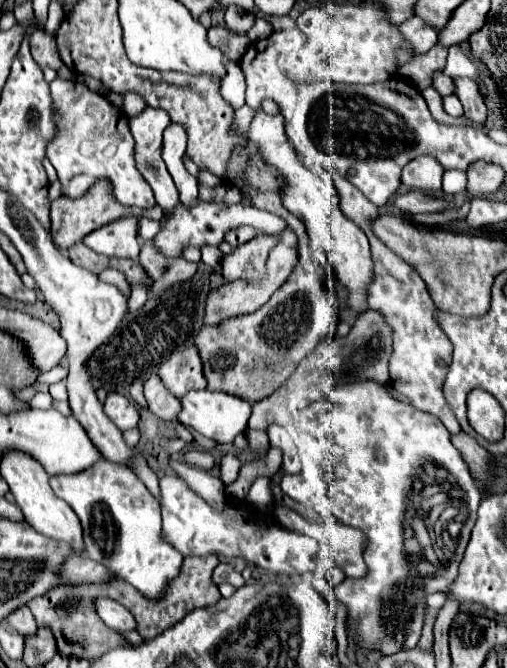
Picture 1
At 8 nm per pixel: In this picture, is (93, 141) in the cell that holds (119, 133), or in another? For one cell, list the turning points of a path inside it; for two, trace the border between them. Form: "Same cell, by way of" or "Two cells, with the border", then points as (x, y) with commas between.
Same cell, by way of (106, 140)

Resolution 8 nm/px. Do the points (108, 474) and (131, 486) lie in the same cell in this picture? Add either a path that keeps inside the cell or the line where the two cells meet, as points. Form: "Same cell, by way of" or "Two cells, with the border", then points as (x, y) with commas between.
Same cell, by way of (121, 474)

